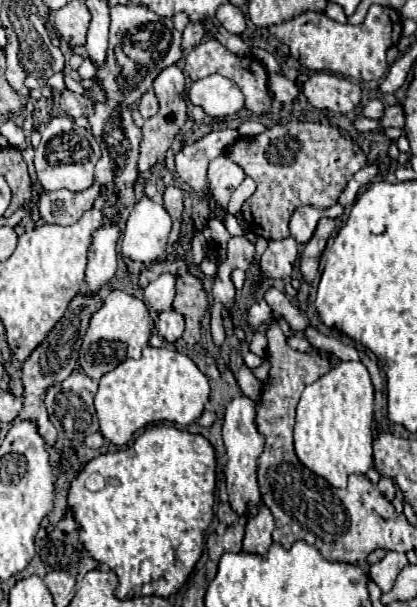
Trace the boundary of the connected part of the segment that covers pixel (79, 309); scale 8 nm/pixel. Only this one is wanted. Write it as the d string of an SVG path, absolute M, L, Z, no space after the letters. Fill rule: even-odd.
M77 294L71 300L65 316L55 324L55 328L49 332L49 336L35 348L35 352L23 364L23 386L25 386L25 392L23 392L23 410L19 412L19 418L21 420L35 420L35 424L39 428L39 434L43 436L47 446L55 444L57 430L55 430L55 426L47 418L45 404L43 404L45 394L47 394L47 390L51 386L61 384L75 370L75 366L77 366L77 350L81 346L81 340L83 340L83 334L87 330L89 318L101 306L101 302L103 302L101 294L95 294L95 296Z

